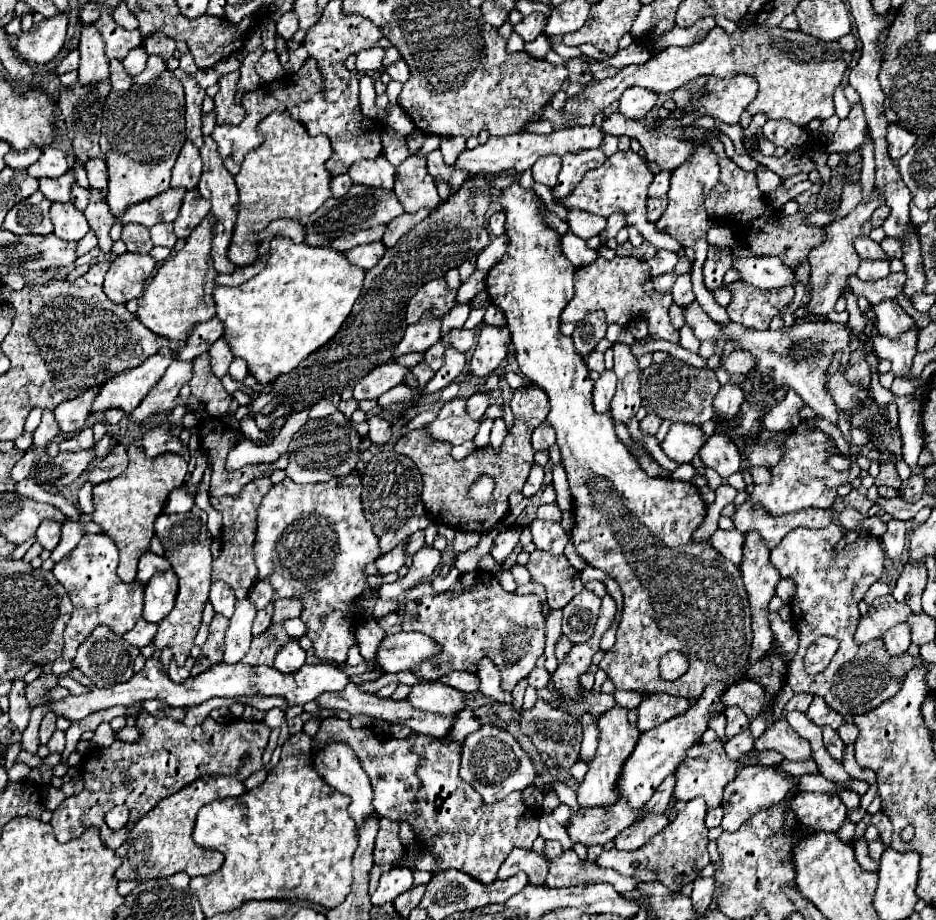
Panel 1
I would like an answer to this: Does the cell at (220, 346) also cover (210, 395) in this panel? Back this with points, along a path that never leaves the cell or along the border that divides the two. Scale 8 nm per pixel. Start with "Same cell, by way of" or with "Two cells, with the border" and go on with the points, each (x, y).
Two cells, with the border (209, 353), (209, 363), (212, 374), (221, 379)

